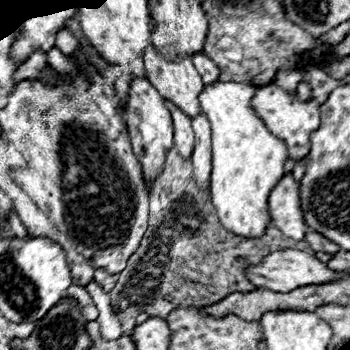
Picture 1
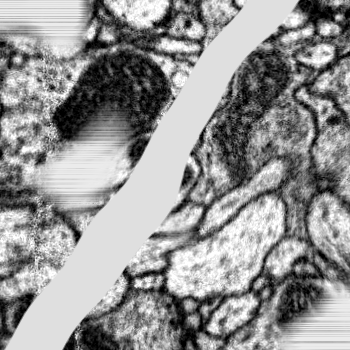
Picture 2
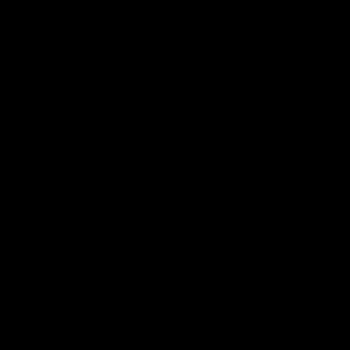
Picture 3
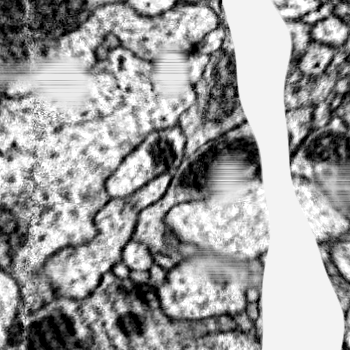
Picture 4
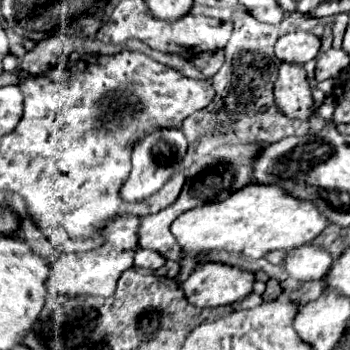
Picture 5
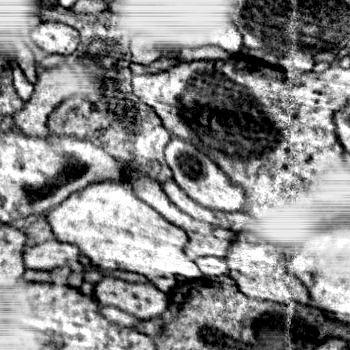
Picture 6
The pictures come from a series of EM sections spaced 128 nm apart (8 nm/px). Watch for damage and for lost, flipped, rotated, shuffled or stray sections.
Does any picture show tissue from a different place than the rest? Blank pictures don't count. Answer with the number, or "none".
none

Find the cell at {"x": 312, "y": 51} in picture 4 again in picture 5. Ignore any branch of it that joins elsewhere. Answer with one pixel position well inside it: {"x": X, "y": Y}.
{"x": 292, "y": 97}

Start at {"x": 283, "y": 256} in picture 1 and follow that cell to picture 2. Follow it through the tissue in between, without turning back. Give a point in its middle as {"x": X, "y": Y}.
{"x": 330, "y": 228}

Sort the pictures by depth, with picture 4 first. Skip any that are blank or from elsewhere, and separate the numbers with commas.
4, 5, 6, 2, 1

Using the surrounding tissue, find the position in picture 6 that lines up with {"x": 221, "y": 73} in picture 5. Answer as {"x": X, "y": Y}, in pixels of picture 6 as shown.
{"x": 131, "y": 66}

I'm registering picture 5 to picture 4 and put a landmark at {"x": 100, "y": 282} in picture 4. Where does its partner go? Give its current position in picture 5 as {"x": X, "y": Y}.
{"x": 124, "y": 275}

